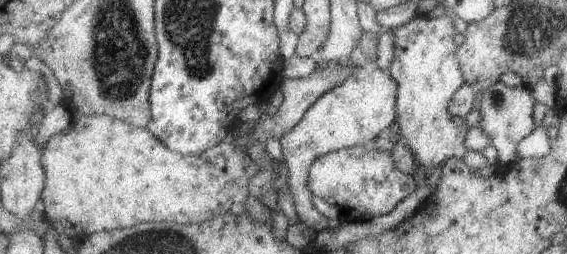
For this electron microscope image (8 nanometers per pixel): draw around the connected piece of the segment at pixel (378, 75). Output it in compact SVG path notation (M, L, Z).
M376 64L366 70L358 68L344 83L318 100L292 131L283 134L281 142L286 154L284 164L288 168L287 190L299 219L314 232L327 230L330 220L312 204L315 197L309 186L312 164L333 151L359 145L371 146L382 130L390 128L399 119L397 96L398 85Z

